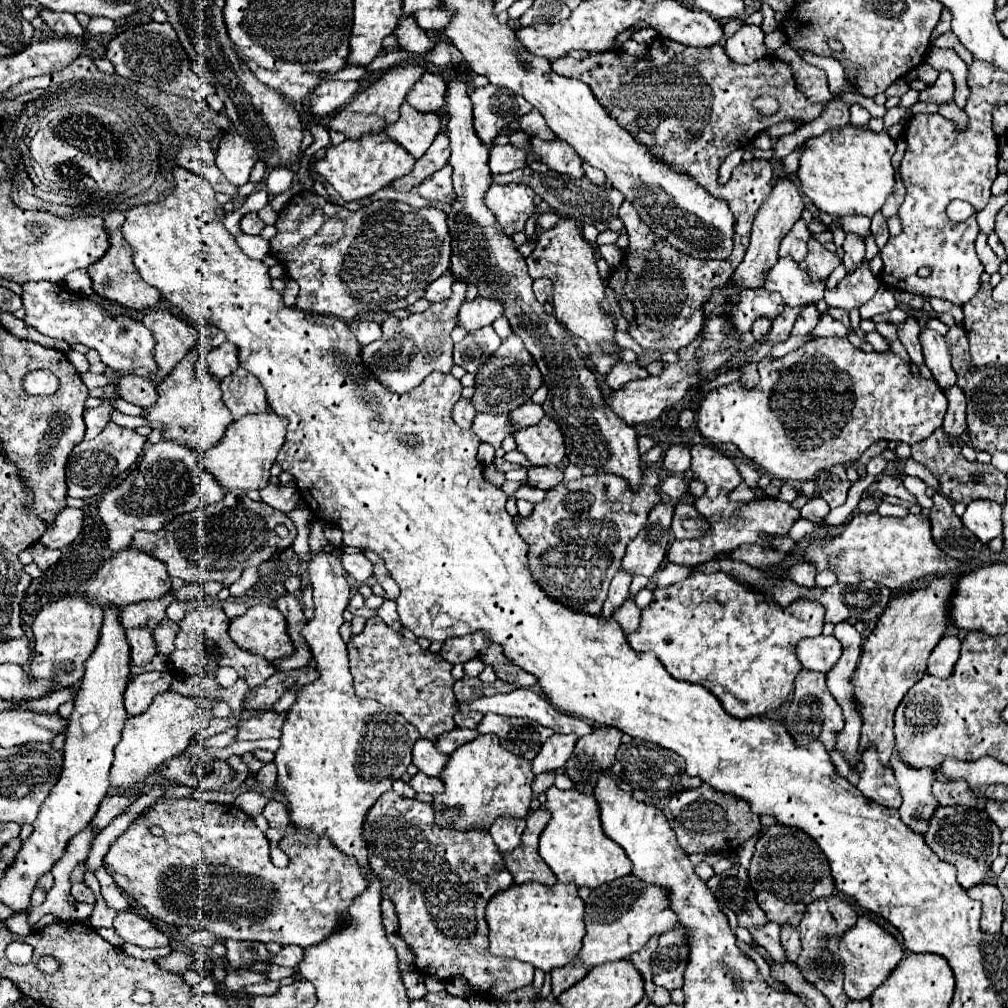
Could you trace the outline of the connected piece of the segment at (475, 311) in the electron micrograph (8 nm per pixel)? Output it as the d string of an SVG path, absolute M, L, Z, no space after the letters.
M476 297L474 301L462 305L458 315L458 325L472 333L484 325L492 325L502 315L504 315L504 305L500 305L500 301L492 301L492 297Z

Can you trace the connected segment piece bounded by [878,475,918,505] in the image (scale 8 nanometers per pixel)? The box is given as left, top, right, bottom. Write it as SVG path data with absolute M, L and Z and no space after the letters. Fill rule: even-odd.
M882 475L880 481L878 481L878 489L880 489L884 495L894 495L894 497L898 497L898 499L910 501L912 505L918 503L916 497L910 495L910 493L906 491L906 487L902 485L902 481L900 481L898 477L894 477L894 475Z

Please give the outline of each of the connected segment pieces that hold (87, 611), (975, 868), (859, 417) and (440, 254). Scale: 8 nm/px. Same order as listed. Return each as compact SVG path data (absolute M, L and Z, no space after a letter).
M64 597L56 603L42 607L34 617L34 657L30 661L32 679L50 679L56 689L74 687L84 677L84 661L92 655L100 639L102 629L102 607L90 605L86 597Z
M938 807L930 829L926 833L928 847L942 859L956 867L958 871L958 883L964 889L970 889L972 885L982 883L988 877L992 861L998 857L998 847L1002 843L1000 829L994 825L994 821L984 813L982 807Z
M828 337L828 339L812 339L808 343L804 343L802 347L798 347L796 351L788 353L786 357L774 361L774 359L762 359L760 365L758 365L758 373L760 373L760 385L756 389L748 389L748 387L742 387L738 381L736 383L730 383L730 385L722 385L722 387L716 387L712 389L702 405L700 405L700 411L698 411L698 429L700 433L712 441L712 443L734 443L748 459L752 459L756 465L760 465L762 469L766 469L772 477L778 477L778 479L788 479L788 481L808 481L812 479L818 471L822 469L828 469L832 465L846 465L850 461L854 461L856 457L860 457L874 441L904 441L908 445L914 445L918 441L924 441L928 439L936 429L942 427L942 421L944 421L944 415L946 415L946 407L948 407L948 401L946 401L946 395L944 391L936 385L934 379L924 379L924 377L914 377L912 375L912 363L910 361L904 361L900 359L896 353L864 353L860 349L856 349L848 339L838 339L838 337Z
M302 191L278 213L276 237L270 239L270 253L284 265L288 275L300 285L296 307L310 313L334 315L342 321L368 311L396 311L420 299L426 287L444 275L450 265L450 233L446 213L436 207L412 207L396 201L372 201L370 205L348 211L340 205L316 199L316 193Z

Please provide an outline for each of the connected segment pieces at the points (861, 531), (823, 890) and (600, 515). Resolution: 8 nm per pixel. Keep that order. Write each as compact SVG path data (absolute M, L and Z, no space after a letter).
M876 511L868 513L868 515L856 513L846 523L846 529L842 531L842 535L836 535L832 539L826 537L826 539L820 539L820 541L810 541L810 545L806 547L806 555L804 557L810 563L814 563L818 571L822 571L822 569L834 571L836 577L838 577L838 581L842 581L842 583L862 583L864 579L872 579L874 583L884 585L884 587L888 587L892 591L914 591L930 575L950 575L950 573L956 573L958 567L960 567L960 561L948 557L932 541L930 519L926 519L922 515L882 517Z
M776 823L764 827L760 837L762 839L756 841L748 869L752 889L756 891L756 901L760 901L760 909L764 909L768 921L778 923L780 927L798 927L804 909L812 901L834 895L834 879L830 875L828 859L822 857L822 849L802 829Z
M644 463L640 489L628 489L622 477L596 475L576 481L562 481L548 489L546 497L534 505L530 517L520 517L516 529L530 545L530 571L536 583L556 601L574 611L600 615L608 595L608 585L620 569L628 543L646 525L648 513L662 501L660 477Z

